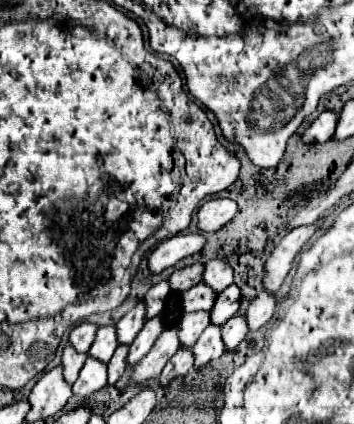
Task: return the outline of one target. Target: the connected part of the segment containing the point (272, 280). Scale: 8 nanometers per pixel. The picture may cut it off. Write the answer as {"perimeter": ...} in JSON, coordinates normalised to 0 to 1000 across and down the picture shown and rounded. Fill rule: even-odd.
{"perimeter":[[[898,524],[859,528],[859,533],[842,533],[842,538],[819,542],[797,561],[797,571],[774,585],[774,594],[751,613],[751,651],[746,651],[746,679],[751,684],[774,689],[797,675],[802,656],[814,651],[814,642],[825,632],[825,618],[831,618],[836,599],[887,557],[893,542],[898,542]]]}

